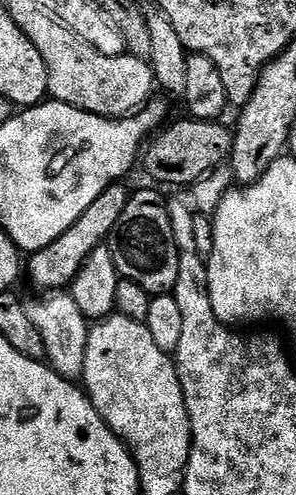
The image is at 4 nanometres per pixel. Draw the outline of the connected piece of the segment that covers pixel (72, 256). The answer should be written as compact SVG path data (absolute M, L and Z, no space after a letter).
M123 184L105 188L105 192L101 192L101 196L97 196L97 200L93 200L93 204L85 208L82 216L65 233L57 236L57 240L53 240L53 244L34 251L28 257L31 258L28 262L26 259L26 277L28 274L32 284L37 289L43 290L39 292L63 292L70 287L72 280L77 276L77 272L81 272L89 255L110 239L113 228L117 220L121 220L121 212L125 212L125 204L129 204L131 196L132 191L126 190Z

